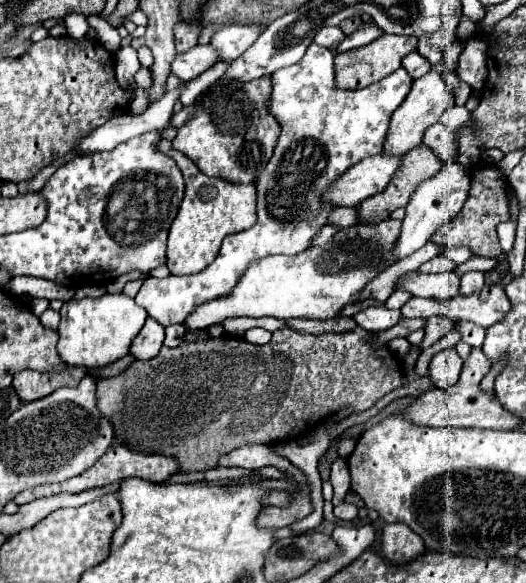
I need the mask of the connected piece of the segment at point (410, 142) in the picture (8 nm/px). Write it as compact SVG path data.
M431 70L429 74L415 80L413 88L407 94L407 98L403 100L403 104L393 112L393 118L389 122L389 134L387 134L385 144L383 144L383 154L403 156L409 150L417 148L421 144L421 140L423 140L423 134L425 134L427 126L435 124L439 120L439 116L451 104L453 104L453 92L447 88L447 84L443 82L443 78L441 78L441 74L437 70Z

